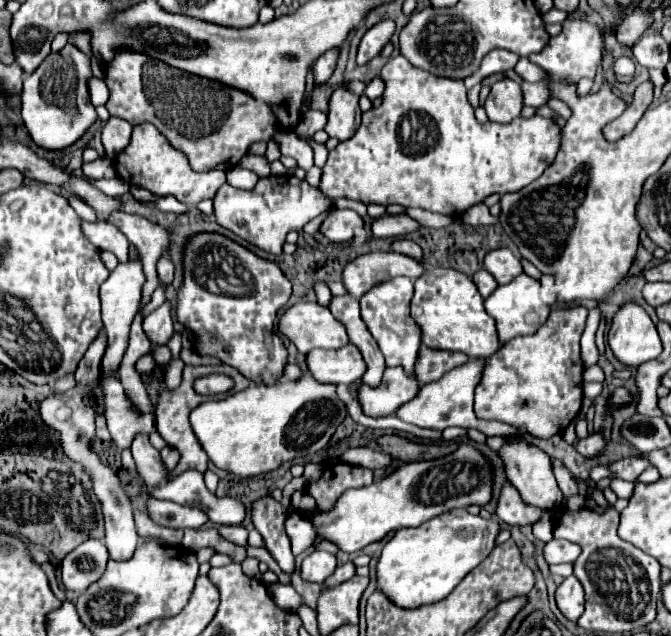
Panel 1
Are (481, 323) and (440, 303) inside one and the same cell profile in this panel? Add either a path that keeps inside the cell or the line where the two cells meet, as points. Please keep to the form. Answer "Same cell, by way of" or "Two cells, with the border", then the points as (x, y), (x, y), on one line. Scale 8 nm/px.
Same cell, by way of (462, 319)

